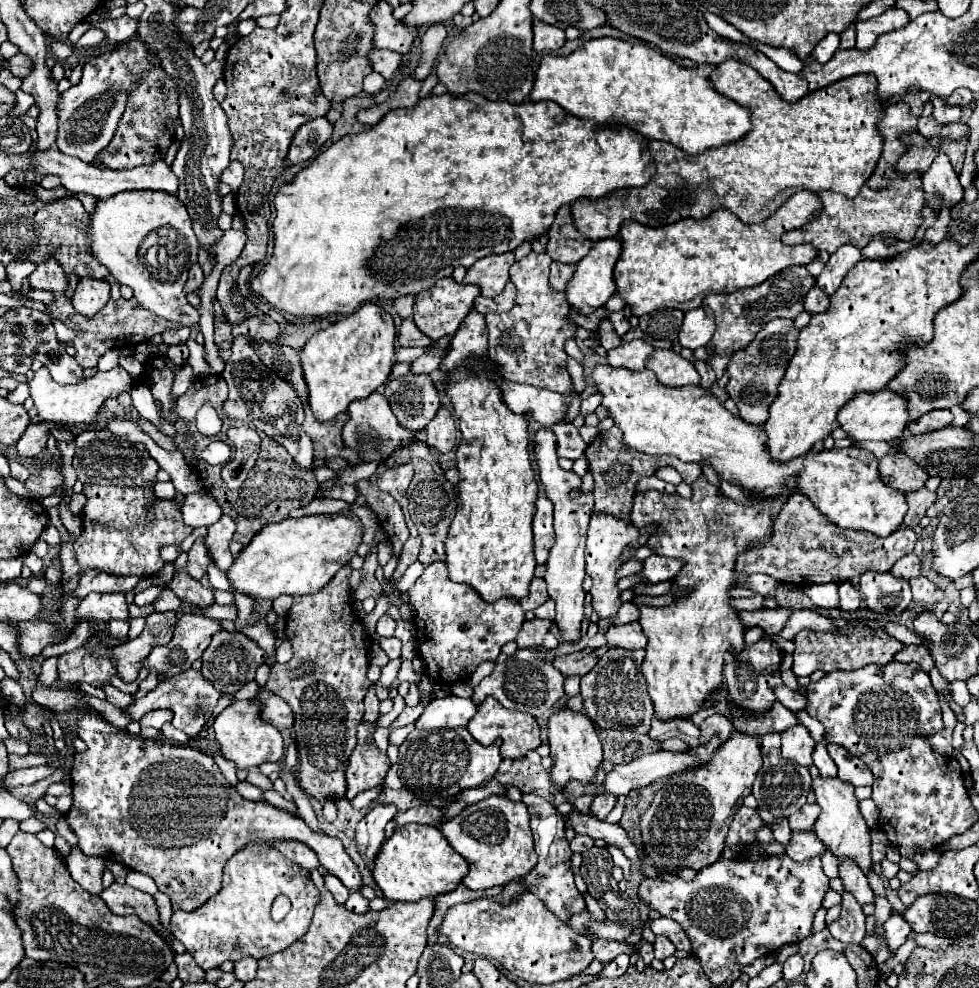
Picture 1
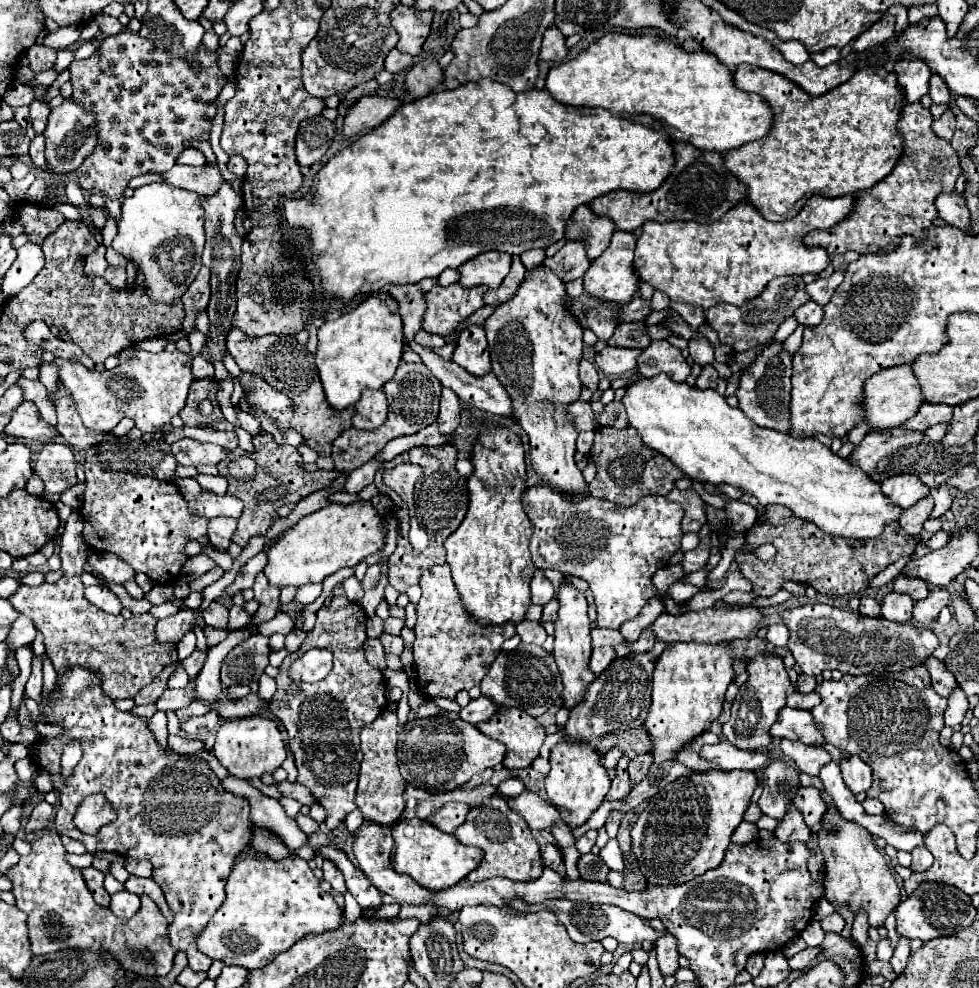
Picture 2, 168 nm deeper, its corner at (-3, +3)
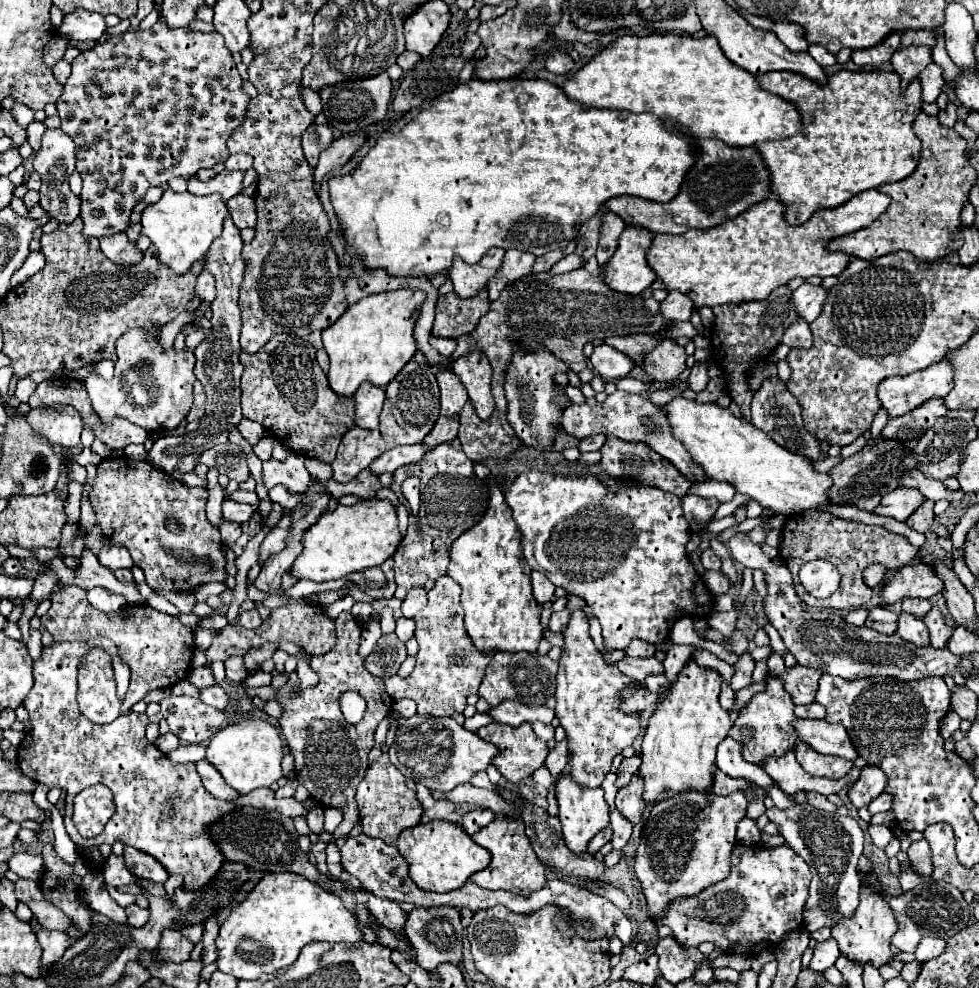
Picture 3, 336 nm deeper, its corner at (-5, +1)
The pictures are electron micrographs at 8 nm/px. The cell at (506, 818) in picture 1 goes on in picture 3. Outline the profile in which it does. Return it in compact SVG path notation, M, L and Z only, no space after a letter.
M498 816L490 826L474 834L472 840L492 852L490 866L484 872L476 872L470 876L474 884L488 888L488 890L508 890L508 892L522 894L522 896L530 896L532 892L540 890L546 884L546 868L534 854L532 844L528 836L524 834L524 824L520 818Z

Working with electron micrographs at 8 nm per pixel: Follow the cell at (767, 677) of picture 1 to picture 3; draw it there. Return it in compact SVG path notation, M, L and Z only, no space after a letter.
M768 678L766 692L756 694L750 700L750 706L734 720L734 726L730 730L730 736L742 744L742 758L750 764L762 766L766 758L770 756L784 756L786 752L794 750L796 746L796 734L792 722L796 720L794 704L790 702L790 696L786 696L786 690L782 690L782 682L778 678Z

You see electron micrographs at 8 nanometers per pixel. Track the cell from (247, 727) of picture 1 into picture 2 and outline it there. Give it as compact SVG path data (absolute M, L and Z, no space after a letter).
M248 716L226 720L216 732L216 744L212 748L214 756L234 778L260 778L266 772L274 772L286 760L286 744L278 730L278 724L266 716Z

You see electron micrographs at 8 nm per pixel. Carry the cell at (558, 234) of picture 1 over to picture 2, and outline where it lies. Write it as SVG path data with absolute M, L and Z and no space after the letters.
M578 206L568 220L566 240L582 240L590 260L598 258L610 244L616 226L606 218L596 218L588 206Z

